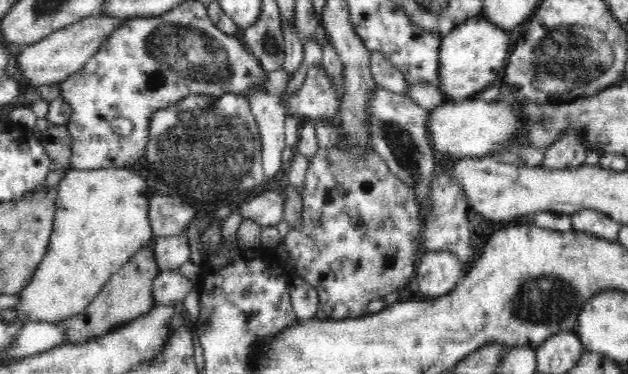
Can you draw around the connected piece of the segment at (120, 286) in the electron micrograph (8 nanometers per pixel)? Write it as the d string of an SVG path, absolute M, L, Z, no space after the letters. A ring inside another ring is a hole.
M150 250L138 252L118 272L109 276L110 280L102 286L101 292L97 293L90 305L57 323L63 332L63 341L60 345L84 346L90 340L112 334L118 328L124 328L130 322L146 316L156 306L152 282L158 275L158 263L154 259L154 253Z

